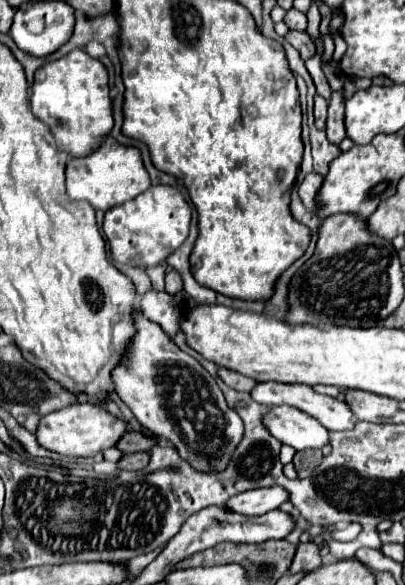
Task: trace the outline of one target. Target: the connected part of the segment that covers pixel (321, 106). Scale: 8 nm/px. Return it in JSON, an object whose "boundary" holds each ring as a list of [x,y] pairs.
{"boundary":[[[315,95],[315,125],[317,129],[325,129],[325,119],[327,119],[327,101],[321,95]]]}

